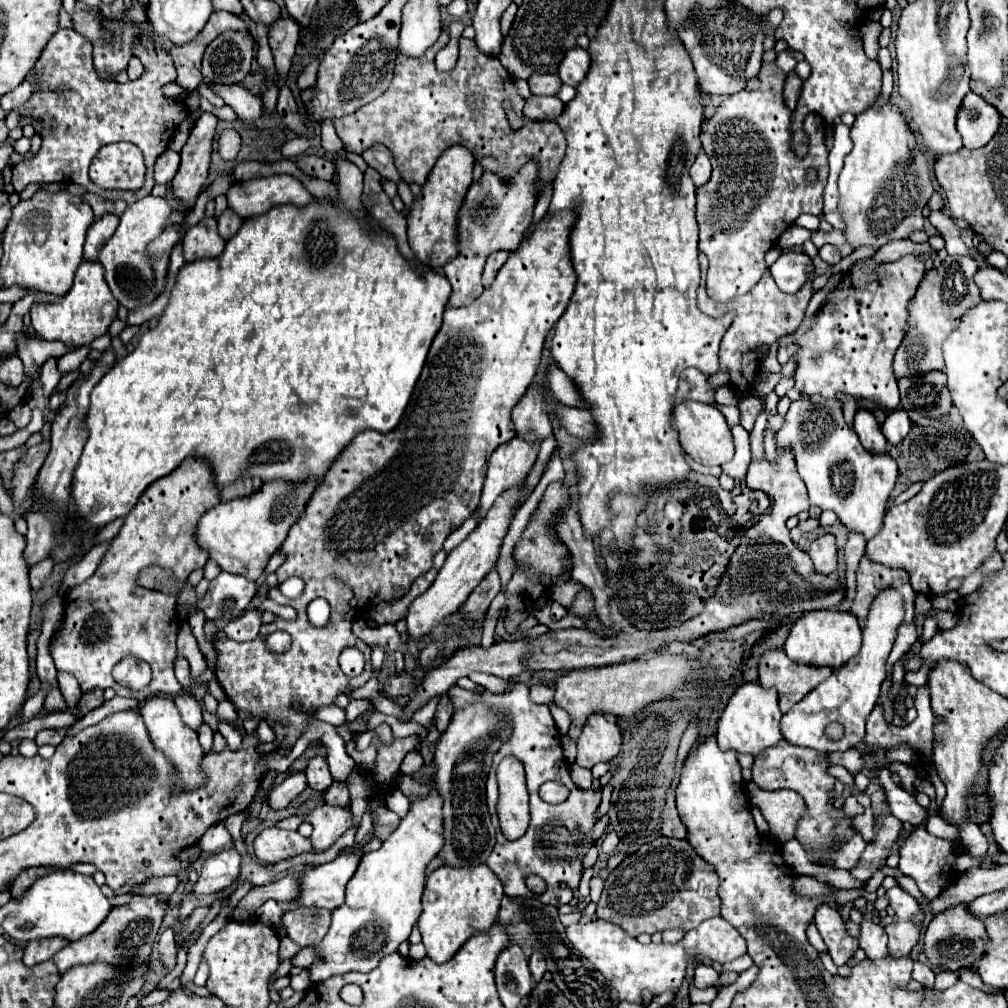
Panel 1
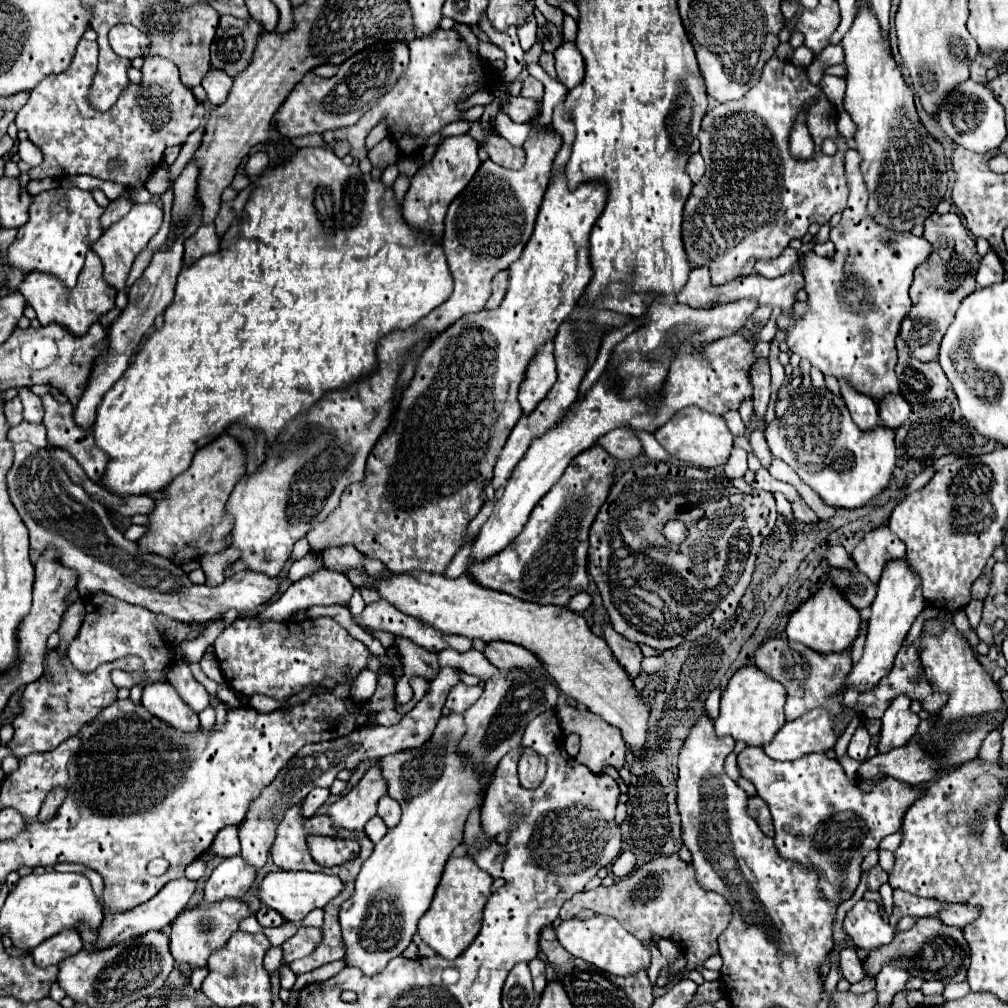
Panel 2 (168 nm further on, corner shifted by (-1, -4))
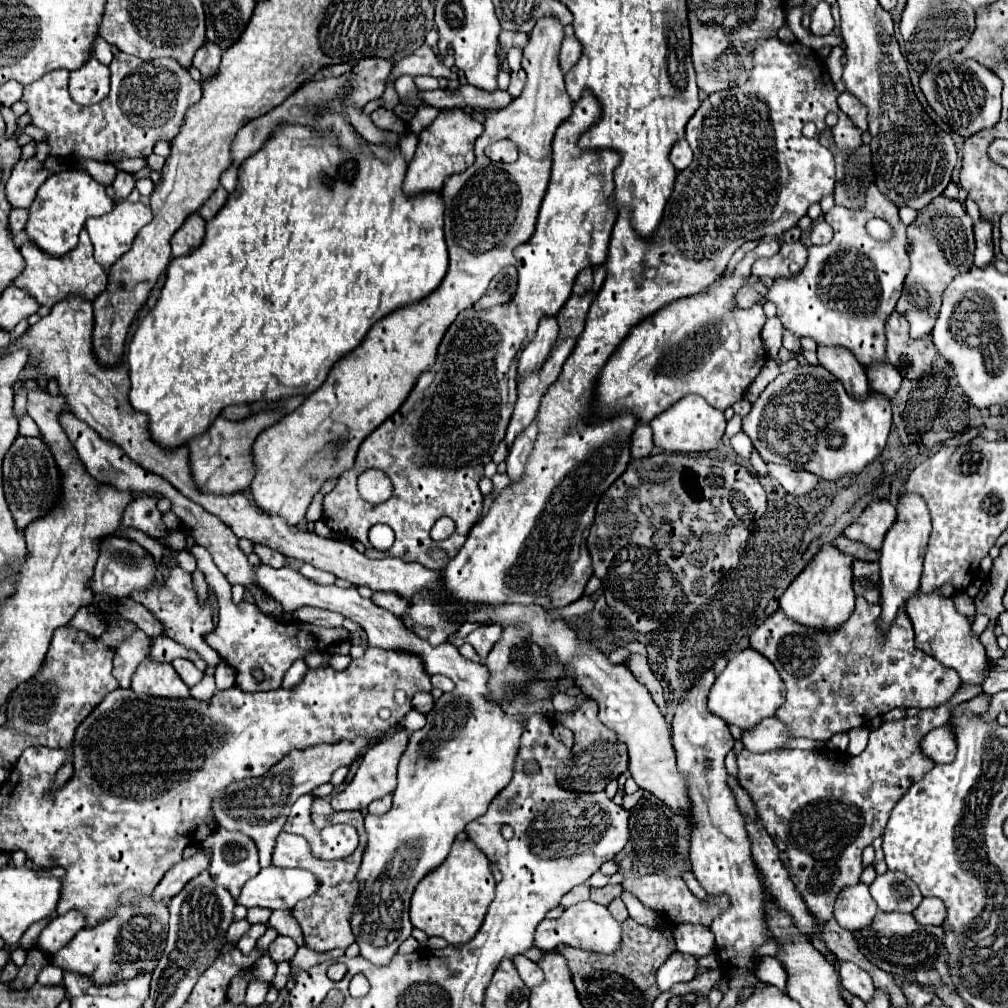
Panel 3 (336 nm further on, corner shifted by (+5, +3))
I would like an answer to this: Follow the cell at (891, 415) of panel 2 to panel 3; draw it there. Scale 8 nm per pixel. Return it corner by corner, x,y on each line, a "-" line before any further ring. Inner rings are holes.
874,363
874,367
866,369
866,375
868,375
870,389
876,395
884,395
888,399
892,399
898,393
900,383
902,383
900,373
890,363
880,363
880,365

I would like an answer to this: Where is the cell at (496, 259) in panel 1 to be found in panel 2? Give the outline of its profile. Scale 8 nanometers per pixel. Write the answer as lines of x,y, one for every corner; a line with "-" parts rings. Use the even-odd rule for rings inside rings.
502,270
500,274
496,274
496,280
492,280
492,296
486,302
486,310
496,310
504,300
506,290
508,290
508,270

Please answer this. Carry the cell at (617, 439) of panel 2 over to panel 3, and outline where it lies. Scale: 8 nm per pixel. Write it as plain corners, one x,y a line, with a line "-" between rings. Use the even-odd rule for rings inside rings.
638,423
632,431
632,437
630,437
630,455
632,455
632,459
648,457
652,447
654,447
654,443
652,443
650,425
648,423

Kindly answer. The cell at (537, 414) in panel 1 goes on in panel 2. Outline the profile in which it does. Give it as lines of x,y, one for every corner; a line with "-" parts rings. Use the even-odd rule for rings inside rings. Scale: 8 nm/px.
546,342
538,354
534,354
524,380
520,384
520,406
524,414
532,412
536,404
550,392
556,382
556,366
554,366
554,342

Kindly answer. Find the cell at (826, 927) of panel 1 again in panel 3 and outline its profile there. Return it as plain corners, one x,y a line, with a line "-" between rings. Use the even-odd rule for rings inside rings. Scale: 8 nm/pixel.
840,963
838,973
840,973
840,983
844,989
858,995
862,1001
872,999
874,985
872,985
870,975
864,969
860,969
856,963

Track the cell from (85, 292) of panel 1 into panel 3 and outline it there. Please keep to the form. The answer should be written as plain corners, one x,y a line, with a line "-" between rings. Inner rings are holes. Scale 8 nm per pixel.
84,229
80,233
78,247
74,251
70,251
70,255
62,255
62,259
42,255
42,251
38,251
38,247
34,247
32,243
24,243
20,247
20,253
26,261
26,267
14,279
14,285
20,287
22,291
26,291
28,295
32,295
44,307
54,307
56,303
60,303
62,299
68,299
72,295
78,295
80,299
86,299
86,301
94,301
98,297
98,293
102,293
108,285
108,275
96,263
94,255
92,255
90,237

